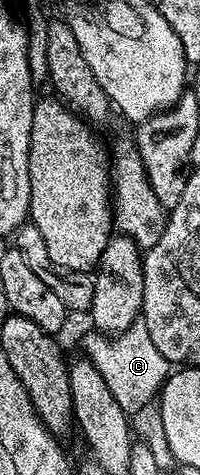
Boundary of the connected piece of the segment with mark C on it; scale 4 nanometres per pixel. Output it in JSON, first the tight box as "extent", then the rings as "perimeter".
{"extent":[83,317,170,415],"perimeter":[[[139,317],[125,332],[108,336],[97,331],[90,331],[83,343],[85,358],[92,362],[104,383],[111,389],[116,403],[127,415],[138,411],[142,406],[153,402],[170,374],[169,361],[164,359],[148,334],[147,321]]]}

